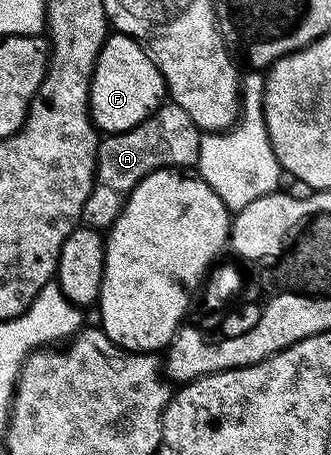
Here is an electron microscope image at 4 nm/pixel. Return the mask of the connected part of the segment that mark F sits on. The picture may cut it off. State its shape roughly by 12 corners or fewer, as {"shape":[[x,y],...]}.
{"shape":[[117,31],[92,68],[92,124],[130,131],[165,101],[145,46]]}

